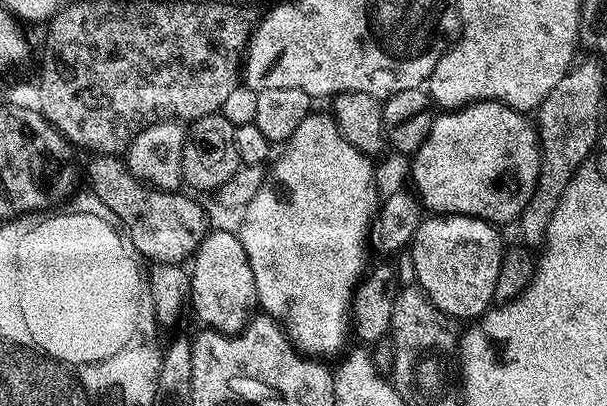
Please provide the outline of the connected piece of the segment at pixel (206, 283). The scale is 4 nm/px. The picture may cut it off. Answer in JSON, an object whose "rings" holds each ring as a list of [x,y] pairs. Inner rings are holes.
{"rings":[[[208,231],[207,237],[194,254],[189,271],[191,273],[189,304],[193,312],[195,308],[195,316],[203,323],[203,326],[228,334],[243,331],[256,311],[257,301],[253,266],[249,266],[245,246],[241,246],[238,235],[234,231]]]}

